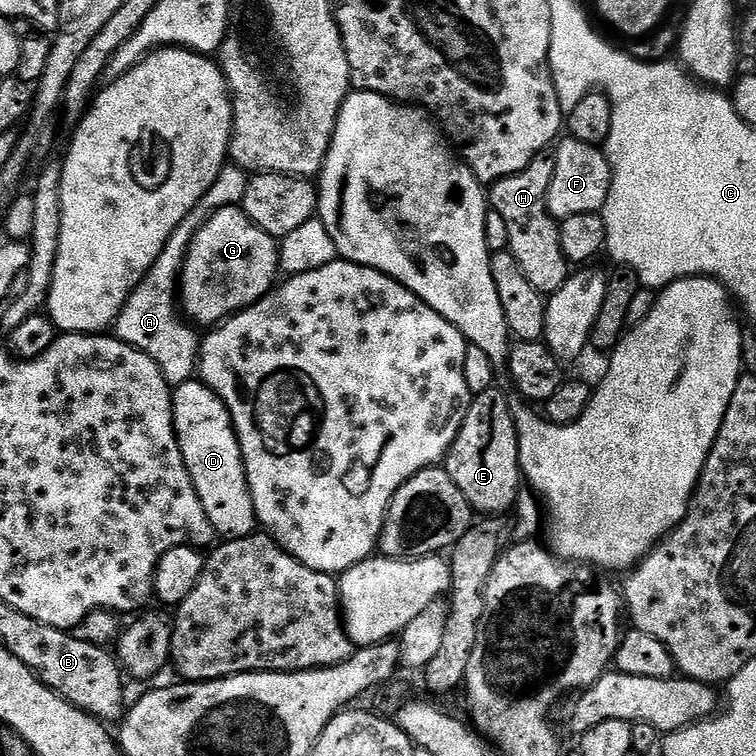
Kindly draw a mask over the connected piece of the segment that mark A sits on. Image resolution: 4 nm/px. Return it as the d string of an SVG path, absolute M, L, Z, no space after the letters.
M228 162L224 169L214 178L214 186L202 194L198 206L178 222L178 230L170 234L166 246L162 246L162 254L150 266L142 282L132 291L130 298L122 306L114 325L114 335L123 344L129 344L134 350L146 354L162 370L166 382L173 386L185 384L198 372L201 337L196 336L197 329L186 323L181 309L178 307L178 285L184 267L184 259L193 238L202 230L202 226L210 217L223 208L235 208L243 205L246 186L250 176L238 165Z

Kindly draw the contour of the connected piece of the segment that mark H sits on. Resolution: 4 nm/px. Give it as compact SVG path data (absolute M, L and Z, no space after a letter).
M547 151L535 156L526 170L510 174L510 178L502 178L490 188L491 211L502 214L502 219L506 221L507 251L518 258L518 266L522 266L522 274L526 274L530 286L546 298L557 292L570 275L568 259L566 254L562 254L560 225L549 214L546 202L553 174L554 156Z

